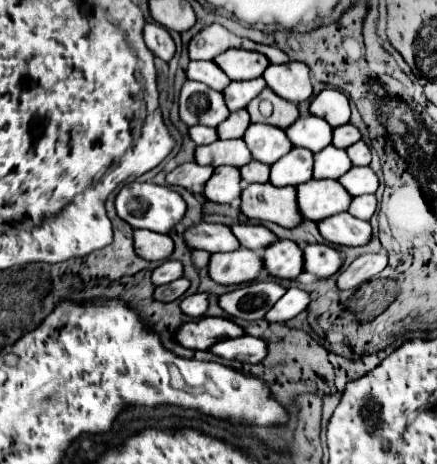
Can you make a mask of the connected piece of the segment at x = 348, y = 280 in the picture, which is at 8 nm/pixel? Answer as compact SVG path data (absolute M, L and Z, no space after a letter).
M361 255L345 271L339 273L339 289L355 289L365 281L375 279L387 267L385 255Z

